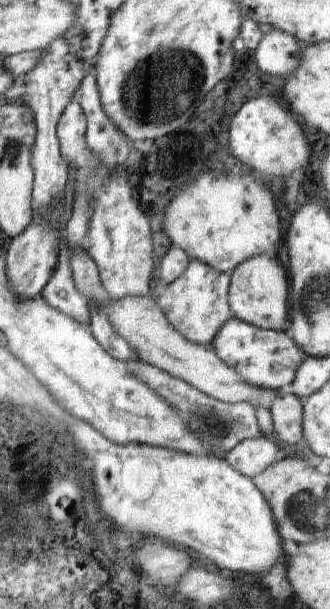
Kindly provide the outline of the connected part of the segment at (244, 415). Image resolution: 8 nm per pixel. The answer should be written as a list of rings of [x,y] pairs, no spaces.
[[[131,359],[125,362],[127,370],[141,382],[147,384],[155,391],[157,396],[165,399],[177,412],[177,416],[185,423],[187,430],[198,438],[198,441],[208,448],[214,456],[224,456],[236,444],[245,439],[258,439],[263,437],[257,425],[256,408],[247,401],[237,404],[227,404],[203,394],[182,381],[180,378],[171,376],[168,372],[162,371],[153,365],[139,360]]]

